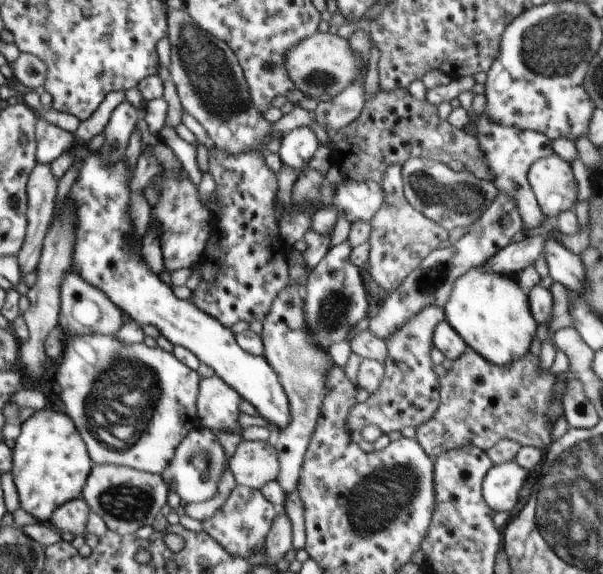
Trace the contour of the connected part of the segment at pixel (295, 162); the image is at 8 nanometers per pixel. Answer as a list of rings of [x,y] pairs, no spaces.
[[[299,127],[281,136],[278,153],[283,164],[300,172],[313,158],[319,145],[320,142],[311,127]]]

